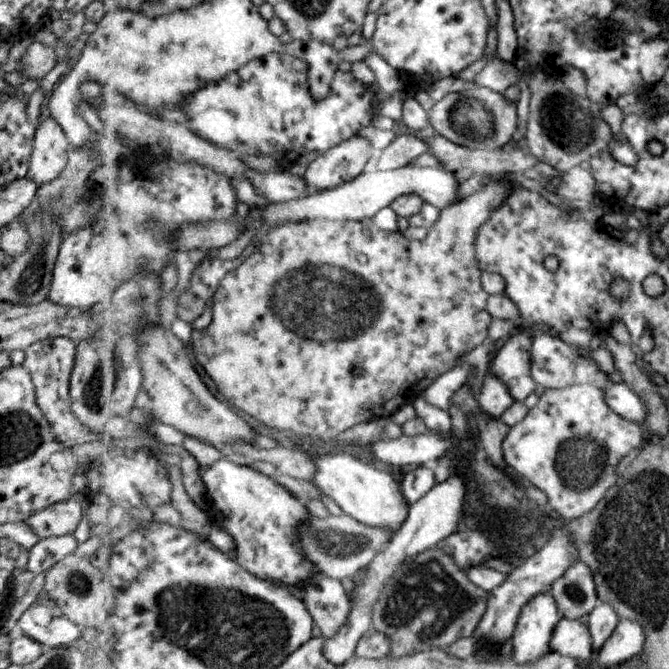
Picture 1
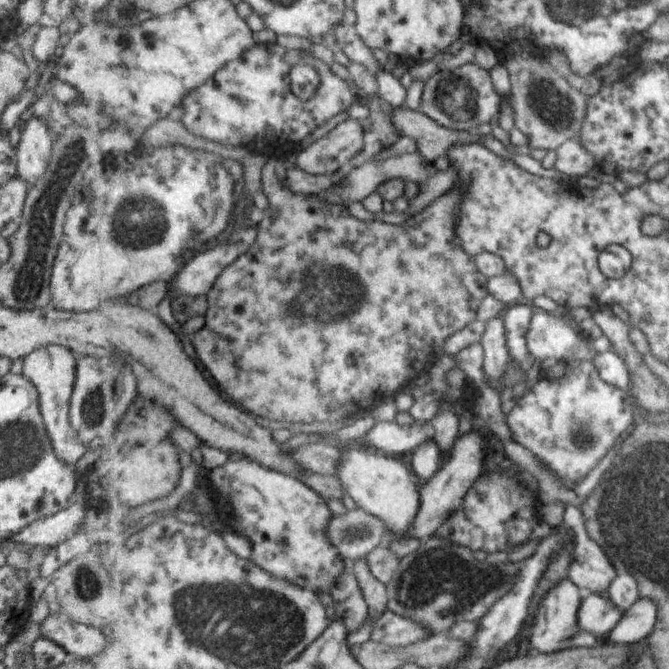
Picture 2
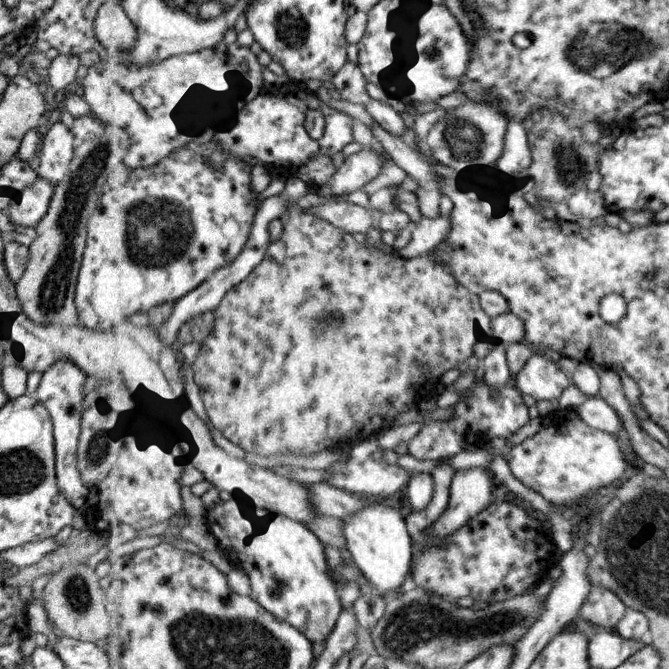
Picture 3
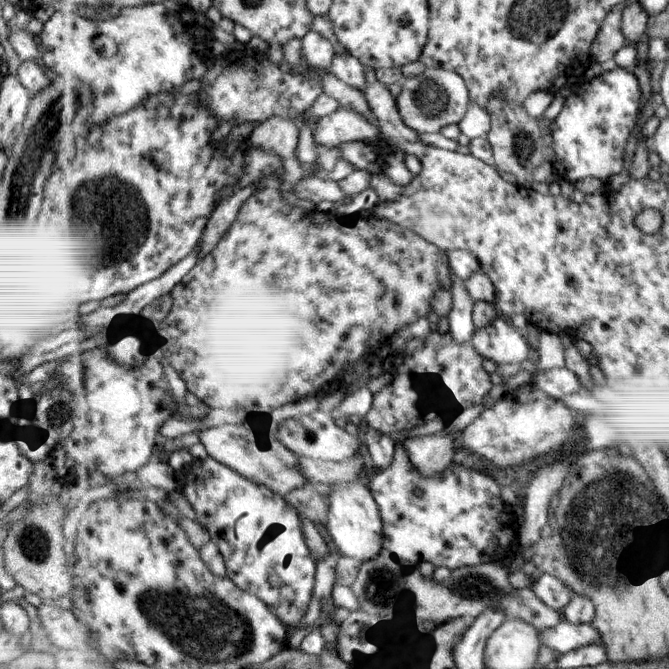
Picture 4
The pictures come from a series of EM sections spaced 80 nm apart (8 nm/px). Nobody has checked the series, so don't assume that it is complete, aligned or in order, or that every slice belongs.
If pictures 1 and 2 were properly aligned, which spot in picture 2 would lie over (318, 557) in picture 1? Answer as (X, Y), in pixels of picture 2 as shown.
(330, 547)

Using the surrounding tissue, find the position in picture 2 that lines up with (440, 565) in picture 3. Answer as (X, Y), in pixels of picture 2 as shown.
(451, 521)

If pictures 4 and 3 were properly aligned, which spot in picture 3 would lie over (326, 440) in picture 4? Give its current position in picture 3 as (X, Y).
(363, 477)

